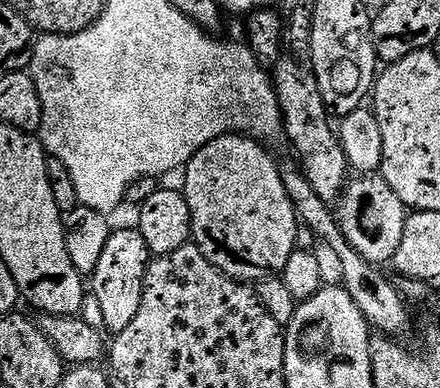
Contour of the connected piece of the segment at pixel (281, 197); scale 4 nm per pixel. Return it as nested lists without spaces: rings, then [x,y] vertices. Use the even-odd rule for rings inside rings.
[[[243,134],[219,136],[209,142],[187,163],[185,195],[191,211],[191,235],[194,247],[200,248],[220,271],[240,282],[263,280],[270,272],[282,274],[296,250],[300,219],[282,181],[280,165],[266,152],[264,145]]]

